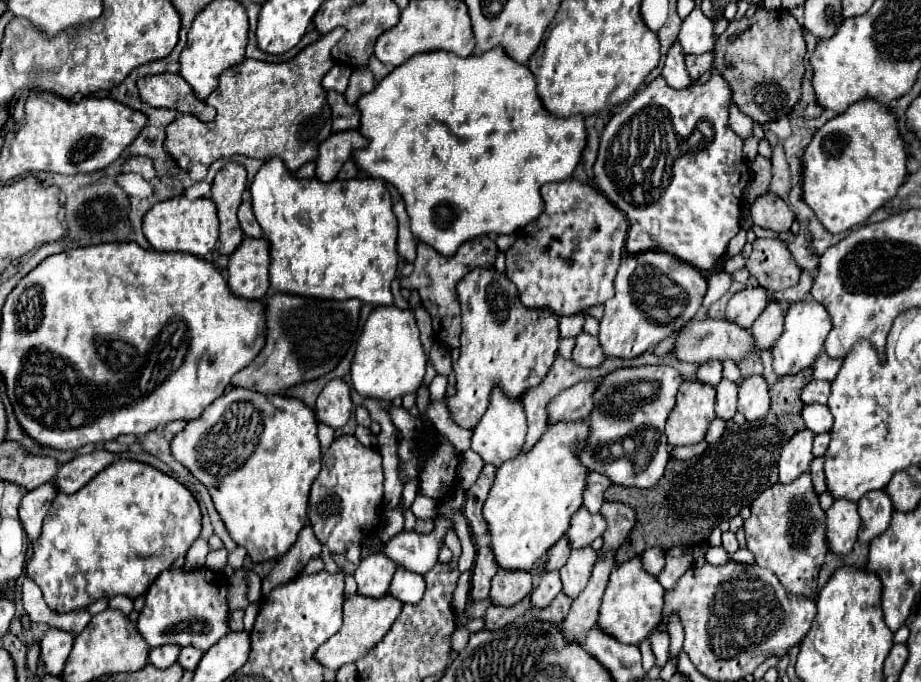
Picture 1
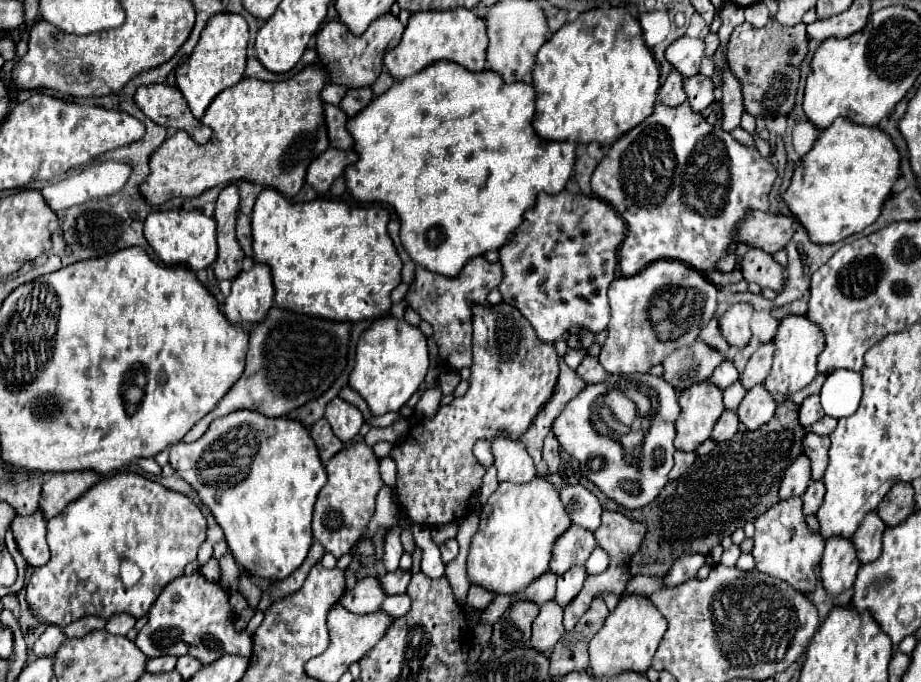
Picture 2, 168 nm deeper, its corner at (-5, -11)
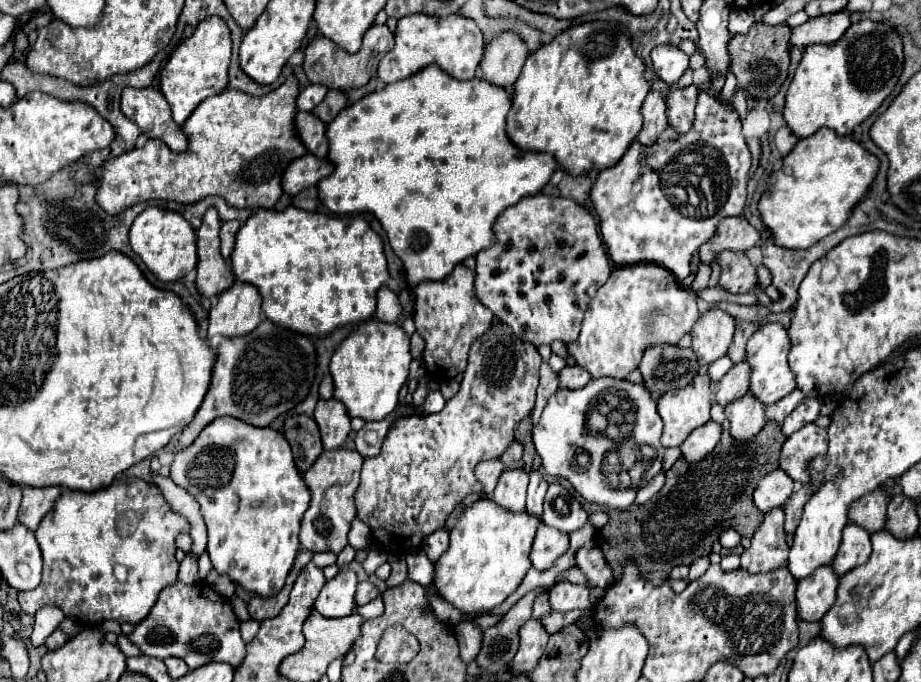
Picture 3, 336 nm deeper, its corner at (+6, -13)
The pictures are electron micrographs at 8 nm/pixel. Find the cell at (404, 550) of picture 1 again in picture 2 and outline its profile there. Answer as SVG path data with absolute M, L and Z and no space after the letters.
M393 571L393 573L387 573L385 577L381 577L381 585L385 589L387 595L395 595L395 593L405 593L407 591L407 585L411 581L411 571Z

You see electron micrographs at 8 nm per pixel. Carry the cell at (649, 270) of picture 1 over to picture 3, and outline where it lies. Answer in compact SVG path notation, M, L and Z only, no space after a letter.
M634 263L630 267L614 267L606 285L600 287L598 295L590 301L590 311L586 311L582 333L576 343L570 343L570 355L582 365L592 377L614 377L624 379L630 371L634 371L644 355L644 351L652 345L674 345L682 335L690 331L690 327L700 317L696 295L684 289L676 277L654 263Z

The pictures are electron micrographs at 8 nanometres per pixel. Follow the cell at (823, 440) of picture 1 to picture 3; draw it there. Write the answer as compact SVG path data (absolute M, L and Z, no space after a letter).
M804 425L800 431L790 435L780 451L780 469L786 471L794 481L808 483L808 461L828 447L828 431L818 425Z

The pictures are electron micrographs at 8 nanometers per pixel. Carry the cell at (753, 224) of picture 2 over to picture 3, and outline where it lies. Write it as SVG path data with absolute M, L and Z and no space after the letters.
M726 217L718 225L716 235L700 247L700 263L710 265L714 261L714 257L724 249L730 249L736 253L746 253L748 249L752 249L756 245L760 235L762 233L758 229L754 229L744 217Z

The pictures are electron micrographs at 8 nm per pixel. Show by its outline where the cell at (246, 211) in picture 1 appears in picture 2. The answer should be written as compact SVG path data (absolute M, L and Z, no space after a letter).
M239 213L237 217L237 241L241 245L241 249L245 251L247 257L253 257L253 249L251 249L251 217Z

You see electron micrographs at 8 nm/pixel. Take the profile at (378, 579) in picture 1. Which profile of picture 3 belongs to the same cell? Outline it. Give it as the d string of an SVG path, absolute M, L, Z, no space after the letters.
M342 569L334 579L326 581L314 603L314 609L324 617L346 617L354 613L356 585L356 573L352 569Z

